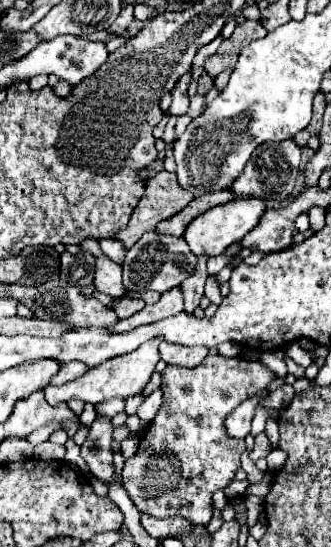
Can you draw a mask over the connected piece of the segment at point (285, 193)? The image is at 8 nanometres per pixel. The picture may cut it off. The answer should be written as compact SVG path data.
M293 139L283 141L283 145L263 143L259 149L255 149L255 153L247 161L243 173L235 179L235 183L229 187L229 191L241 199L249 199L249 197L273 199L273 197L281 195L281 201L283 201L293 193L293 185L299 175L299 157L301 157L301 149L295 145Z

